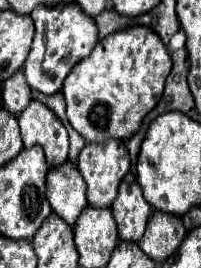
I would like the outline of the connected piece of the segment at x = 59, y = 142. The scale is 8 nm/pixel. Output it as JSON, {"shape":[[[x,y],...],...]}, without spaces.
{"shape":[[[32,101],[18,115],[24,147],[40,145],[50,167],[62,165],[68,159],[68,131],[60,119],[40,101]]]}

